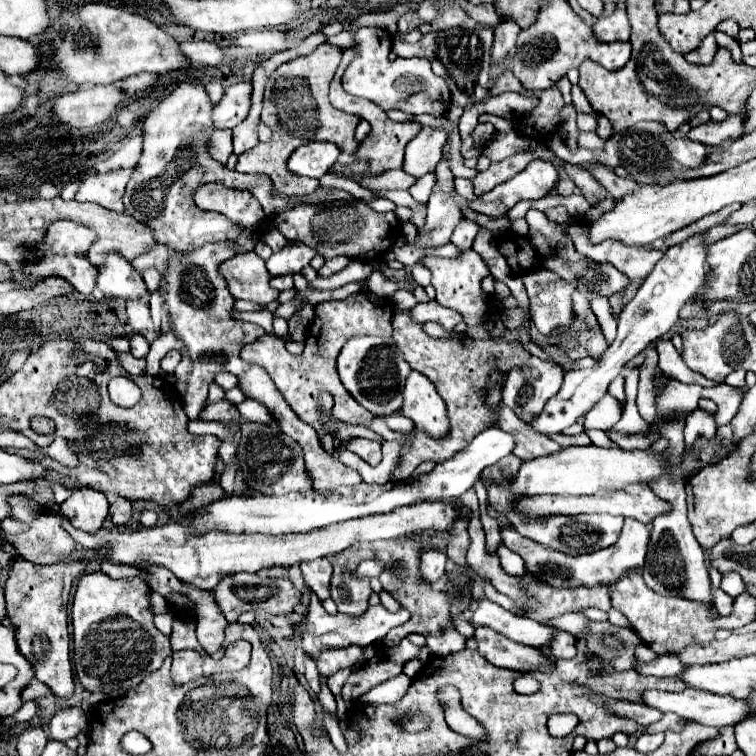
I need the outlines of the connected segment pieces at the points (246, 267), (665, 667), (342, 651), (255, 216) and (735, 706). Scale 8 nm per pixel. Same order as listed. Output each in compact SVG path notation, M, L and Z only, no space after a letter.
M255 252L237 254L225 260L219 270L225 276L227 286L235 298L251 300L265 306L279 296L279 290L269 286L271 276L265 268L265 260L259 258Z
M665 654L665 656L657 656L651 662L635 660L635 670L647 676L675 676L679 674L679 670L683 670L683 664L675 654Z
M347 646L347 648L331 648L331 650L323 650L317 656L317 670L323 676L331 676L333 672L337 672L339 668L345 666L355 666L361 658L361 650L357 646Z
M221 182L203 184L193 196L201 210L219 212L245 230L257 230L265 218L259 200L249 190L233 190Z
M685 688L681 692L645 690L643 704L657 708L659 712L673 712L685 720L693 720L705 726L735 724L747 714L747 702L735 698L723 698L719 694L707 694L701 690Z

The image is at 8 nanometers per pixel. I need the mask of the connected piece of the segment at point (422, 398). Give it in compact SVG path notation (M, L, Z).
M411 370L403 390L403 414L415 422L417 428L431 436L443 436L449 430L445 402L435 390L435 384L425 374Z

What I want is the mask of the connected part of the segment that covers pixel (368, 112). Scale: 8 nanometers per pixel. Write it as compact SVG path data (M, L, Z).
M352 48L343 50L343 60L337 68L337 74L331 82L331 90L329 90L329 98L331 98L331 104L338 110L347 112L347 114L357 114L361 116L363 120L371 122L371 132L367 134L367 138L359 144L357 148L357 158L365 158L369 162L369 170L365 174L351 174L351 180L355 182L361 182L363 178L369 178L369 176L379 176L387 170L395 170L395 168L401 168L403 166L403 156L405 156L405 146L407 142L421 130L421 124L415 122L415 120L407 120L407 122L391 122L387 118L387 114L383 110L379 110L379 106L375 106L370 100L363 100L363 98L355 98L355 96L349 96L343 88L341 88L341 76L343 76L351 58L355 56L355 52Z

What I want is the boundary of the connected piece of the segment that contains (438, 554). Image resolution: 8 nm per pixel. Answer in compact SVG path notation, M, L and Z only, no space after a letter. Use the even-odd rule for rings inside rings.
M431 548L421 554L421 576L425 582L435 582L445 574L445 562L447 554L443 550Z

